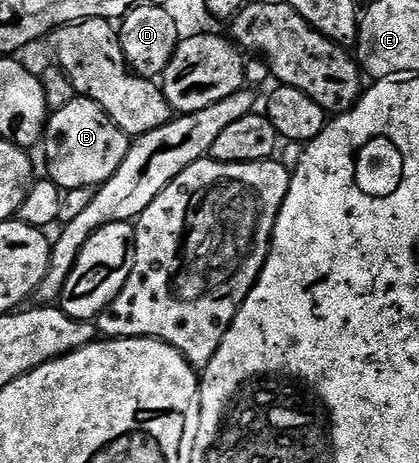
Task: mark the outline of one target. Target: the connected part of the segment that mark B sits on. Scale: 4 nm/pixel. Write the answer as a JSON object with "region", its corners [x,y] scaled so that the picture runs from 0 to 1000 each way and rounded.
{"region":[[[181,205],[143,238],[126,242],[105,272],[100,324],[115,354],[112,380],[148,413],[236,404],[267,384],[282,361],[291,361],[308,311],[305,289],[267,263],[263,248],[253,248],[234,222],[212,210]]]}

